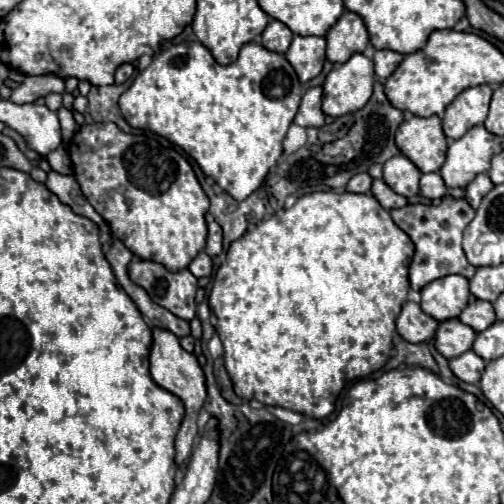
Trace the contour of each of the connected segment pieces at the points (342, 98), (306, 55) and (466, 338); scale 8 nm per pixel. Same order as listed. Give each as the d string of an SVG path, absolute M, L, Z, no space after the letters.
M354 54L348 62L332 68L324 80L322 112L344 116L366 106L374 86L374 64L364 54Z
M294 36L286 58L296 70L300 82L308 82L322 72L326 42L318 36Z
M446 320L438 324L434 346L444 358L450 360L470 350L474 338L476 338L476 332L470 326L462 324L460 320Z

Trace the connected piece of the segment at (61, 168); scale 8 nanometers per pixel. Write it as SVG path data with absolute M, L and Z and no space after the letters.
M64 146L56 148L54 152L50 152L46 156L46 160L48 160L48 164L50 164L50 168L54 172L58 172L62 176L70 176L72 174L72 160L68 158L68 152L64 150Z

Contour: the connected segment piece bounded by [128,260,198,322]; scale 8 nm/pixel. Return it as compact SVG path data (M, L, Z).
M132 260L128 266L128 276L134 284L144 288L148 296L170 310L174 316L182 320L196 318L196 288L198 280L190 270L168 272L164 266L148 260Z

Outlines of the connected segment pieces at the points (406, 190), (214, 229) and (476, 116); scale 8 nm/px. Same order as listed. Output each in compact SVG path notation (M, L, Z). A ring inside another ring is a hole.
M398 154L384 164L384 182L394 192L410 198L418 194L420 170L404 154Z
M210 220L208 222L208 240L206 240L206 252L210 256L218 256L222 252L222 228Z
M488 84L466 88L460 92L442 118L444 134L452 140L464 136L470 128L482 124L488 114L488 104L492 98L492 88Z

